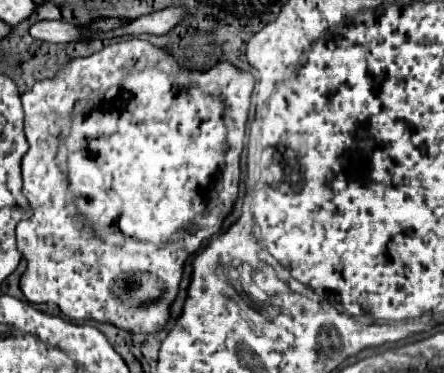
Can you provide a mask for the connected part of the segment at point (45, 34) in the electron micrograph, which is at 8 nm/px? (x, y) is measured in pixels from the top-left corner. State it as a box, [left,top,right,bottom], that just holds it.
[29,20,79,42]

